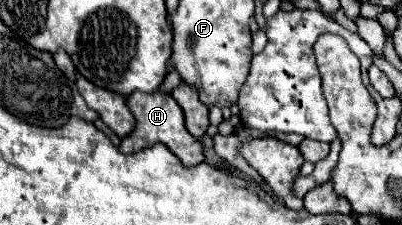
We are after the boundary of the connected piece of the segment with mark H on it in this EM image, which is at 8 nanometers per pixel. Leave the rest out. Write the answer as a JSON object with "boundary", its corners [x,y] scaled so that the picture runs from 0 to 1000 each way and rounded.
{"boundary":[[[333,409],[328,427],[318,427],[318,480],[328,489],[328,507],[338,524],[338,569],[318,613],[303,613],[299,676],[338,684],[338,676],[348,676],[358,658],[373,658],[373,649],[403,631],[403,640],[413,640],[423,658],[428,684],[438,684],[453,711],[458,738],[488,738],[488,729],[507,720],[502,640],[478,596],[468,596],[468,578],[458,560],[458,498],[423,418]]]}

